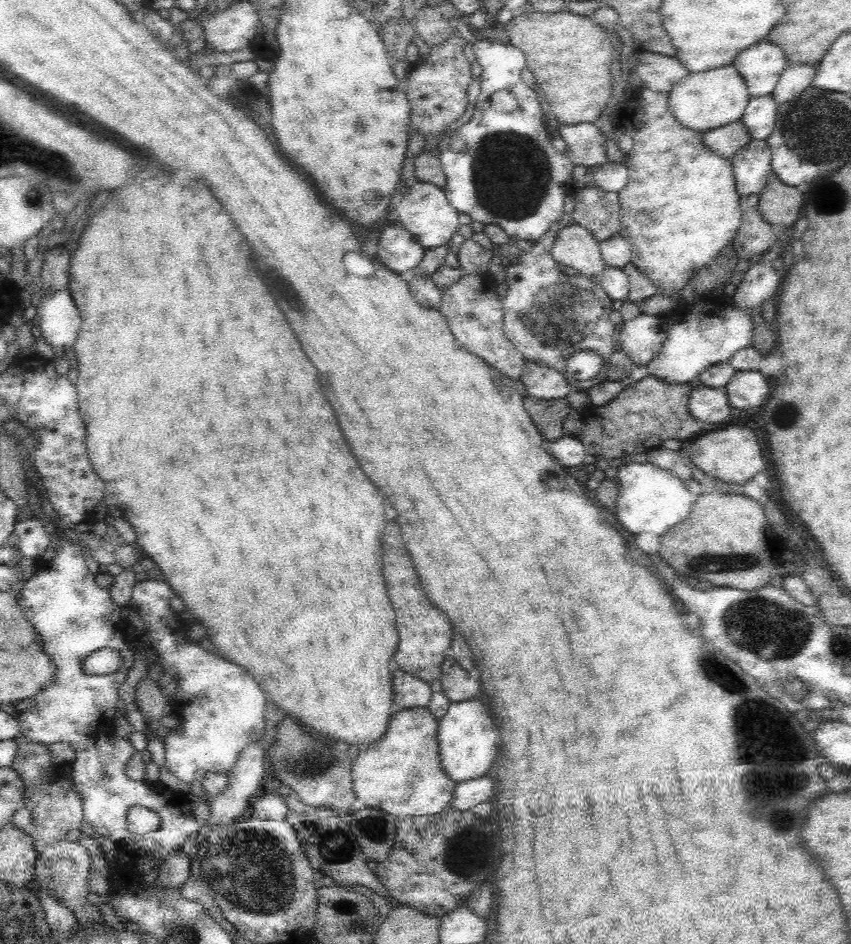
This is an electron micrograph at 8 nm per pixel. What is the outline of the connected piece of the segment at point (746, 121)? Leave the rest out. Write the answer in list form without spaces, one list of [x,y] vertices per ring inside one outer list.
[[[771,94],[751,97],[741,121],[752,139],[765,141],[775,128],[779,103]]]

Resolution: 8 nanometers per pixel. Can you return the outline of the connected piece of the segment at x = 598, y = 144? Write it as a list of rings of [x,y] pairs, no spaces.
[[[594,123],[574,125],[558,124],[561,137],[566,143],[565,154],[575,166],[598,167],[607,162],[606,137]]]

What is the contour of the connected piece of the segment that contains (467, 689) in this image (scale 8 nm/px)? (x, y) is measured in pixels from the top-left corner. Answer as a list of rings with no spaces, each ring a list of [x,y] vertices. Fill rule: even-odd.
[[[448,656],[441,664],[440,682],[442,683],[443,693],[451,702],[462,702],[474,698],[480,690],[478,680],[470,678],[464,668],[458,666],[458,662]]]

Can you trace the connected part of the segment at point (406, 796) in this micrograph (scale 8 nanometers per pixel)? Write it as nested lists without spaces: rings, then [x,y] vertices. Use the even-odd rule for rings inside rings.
[[[428,707],[401,708],[392,714],[382,742],[376,742],[366,752],[360,752],[352,765],[352,786],[356,798],[360,800],[359,804],[380,808],[388,814],[408,814],[408,818],[419,818],[420,814],[424,814],[424,818],[432,818],[432,814],[444,814],[443,811],[448,810],[448,804],[452,802],[456,782],[444,772],[441,765],[438,727],[439,720]]]

